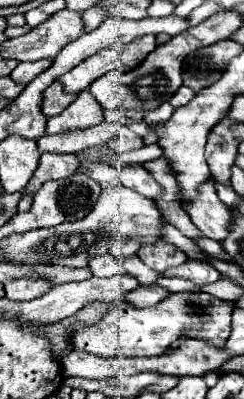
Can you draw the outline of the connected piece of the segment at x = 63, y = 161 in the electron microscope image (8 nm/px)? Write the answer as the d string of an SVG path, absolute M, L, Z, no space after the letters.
M42 154L38 168L26 186L26 192L34 194L46 180L68 178L78 170L78 164L78 154Z

